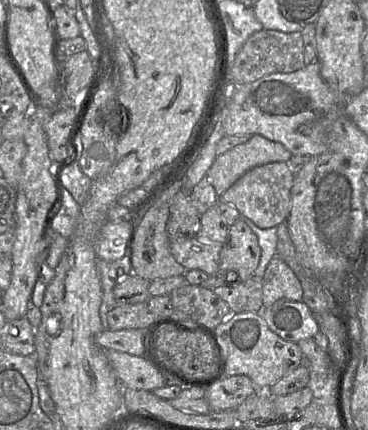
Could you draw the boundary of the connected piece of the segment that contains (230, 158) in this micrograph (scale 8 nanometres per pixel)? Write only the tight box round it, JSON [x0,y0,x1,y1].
[206,134,292,197]

